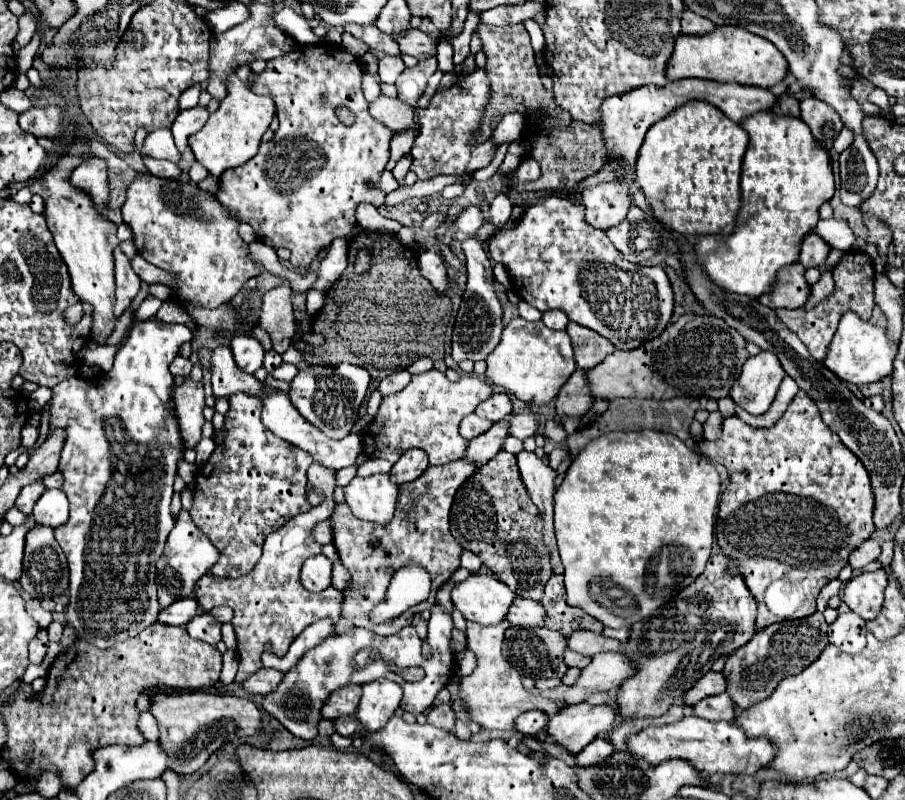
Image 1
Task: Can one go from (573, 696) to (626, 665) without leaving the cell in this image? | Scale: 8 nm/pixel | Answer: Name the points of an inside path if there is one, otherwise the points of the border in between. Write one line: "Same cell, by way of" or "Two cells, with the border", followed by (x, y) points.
Same cell, by way of (597, 680)

